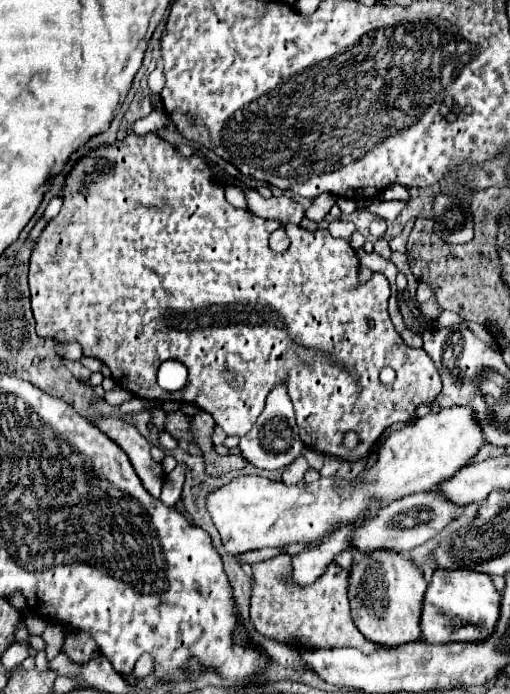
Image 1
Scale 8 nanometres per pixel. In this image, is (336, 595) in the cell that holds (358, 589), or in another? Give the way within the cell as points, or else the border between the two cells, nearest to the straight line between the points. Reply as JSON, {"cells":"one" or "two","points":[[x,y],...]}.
{"cells":"two","points":[[349,571],[347,596],[354,623],[366,639],[377,644],[383,644],[383,646]]}

